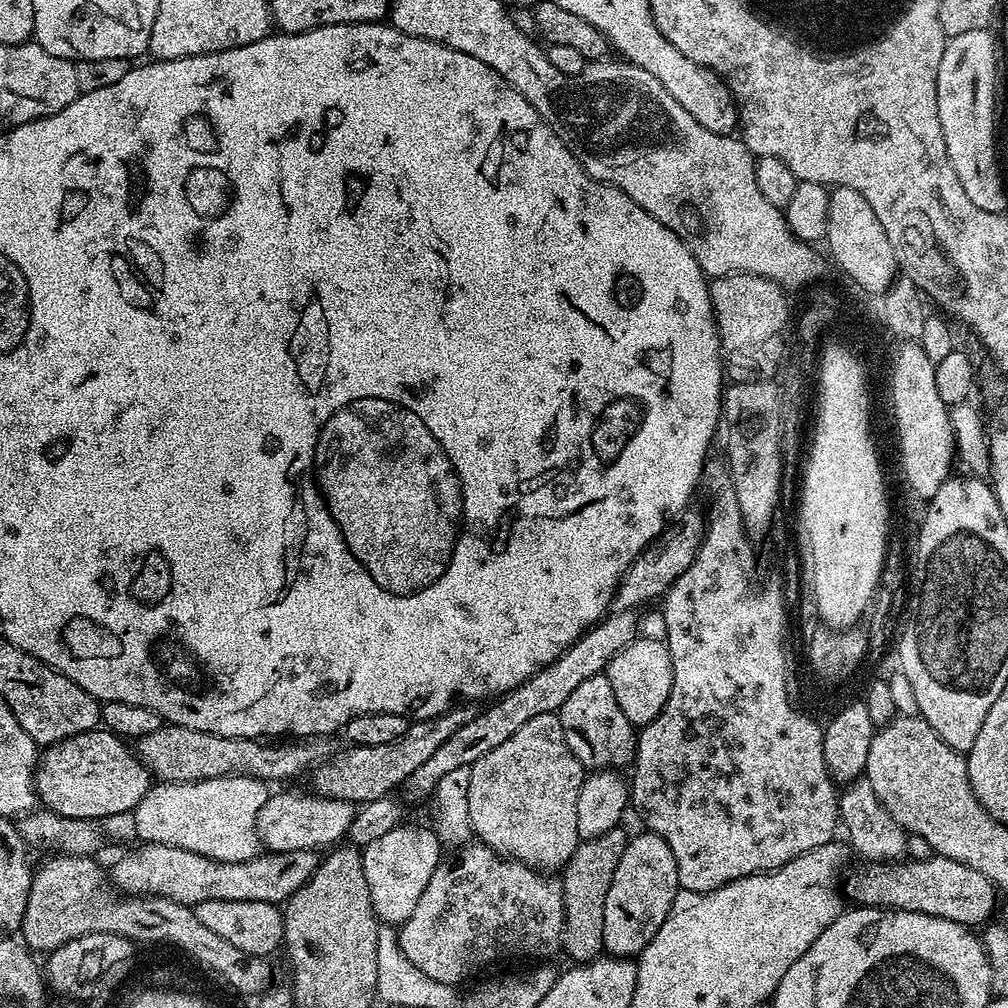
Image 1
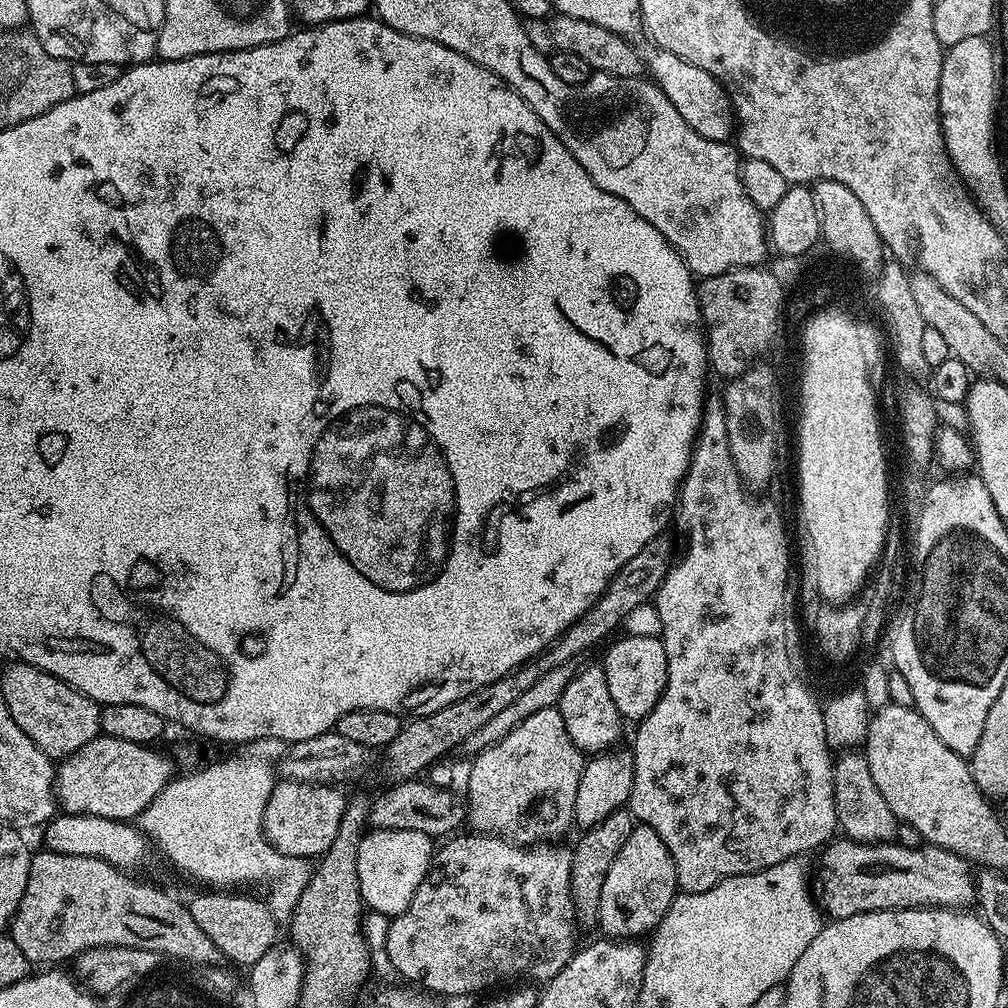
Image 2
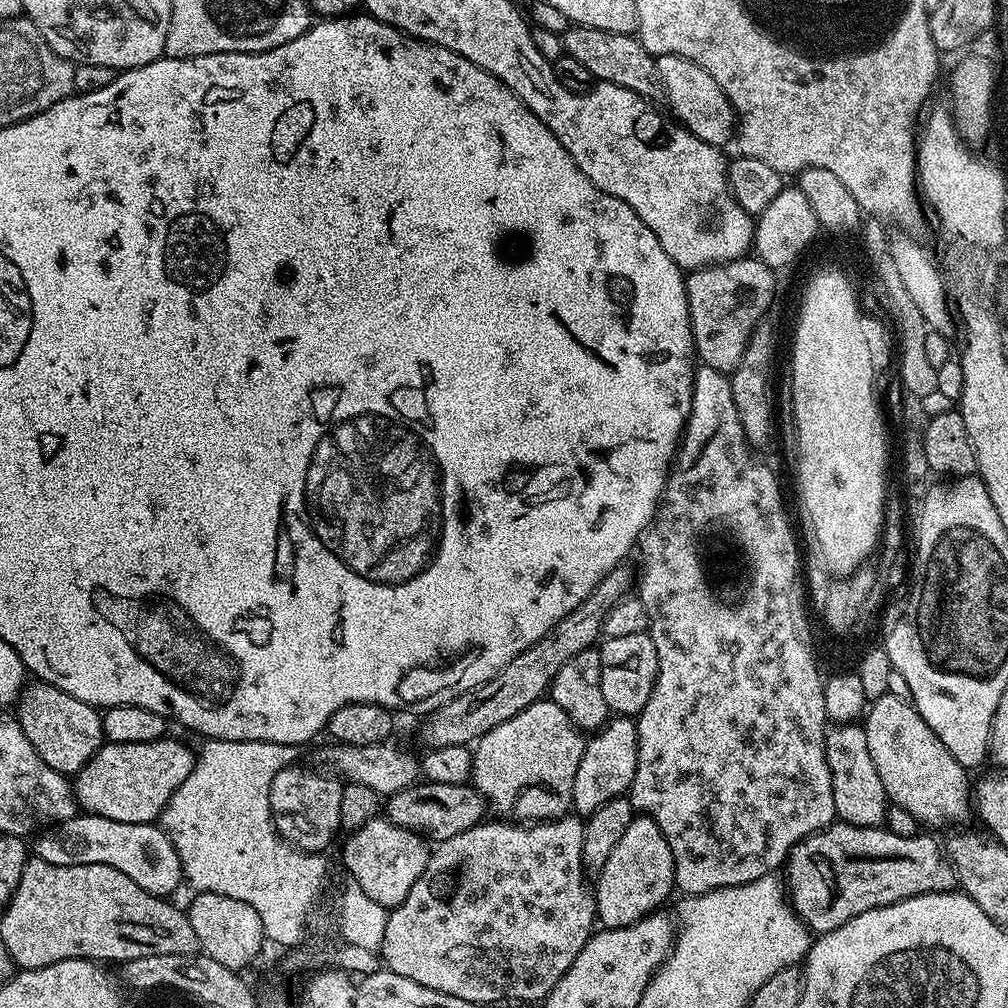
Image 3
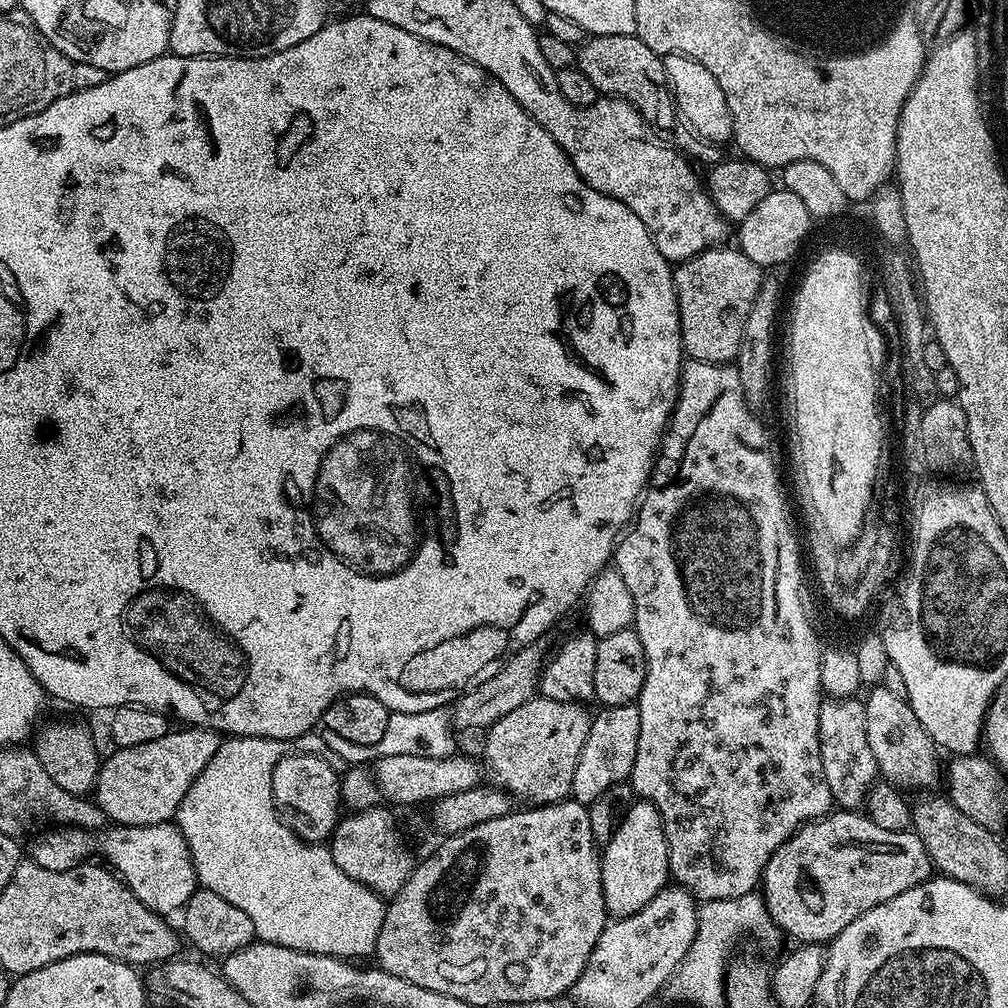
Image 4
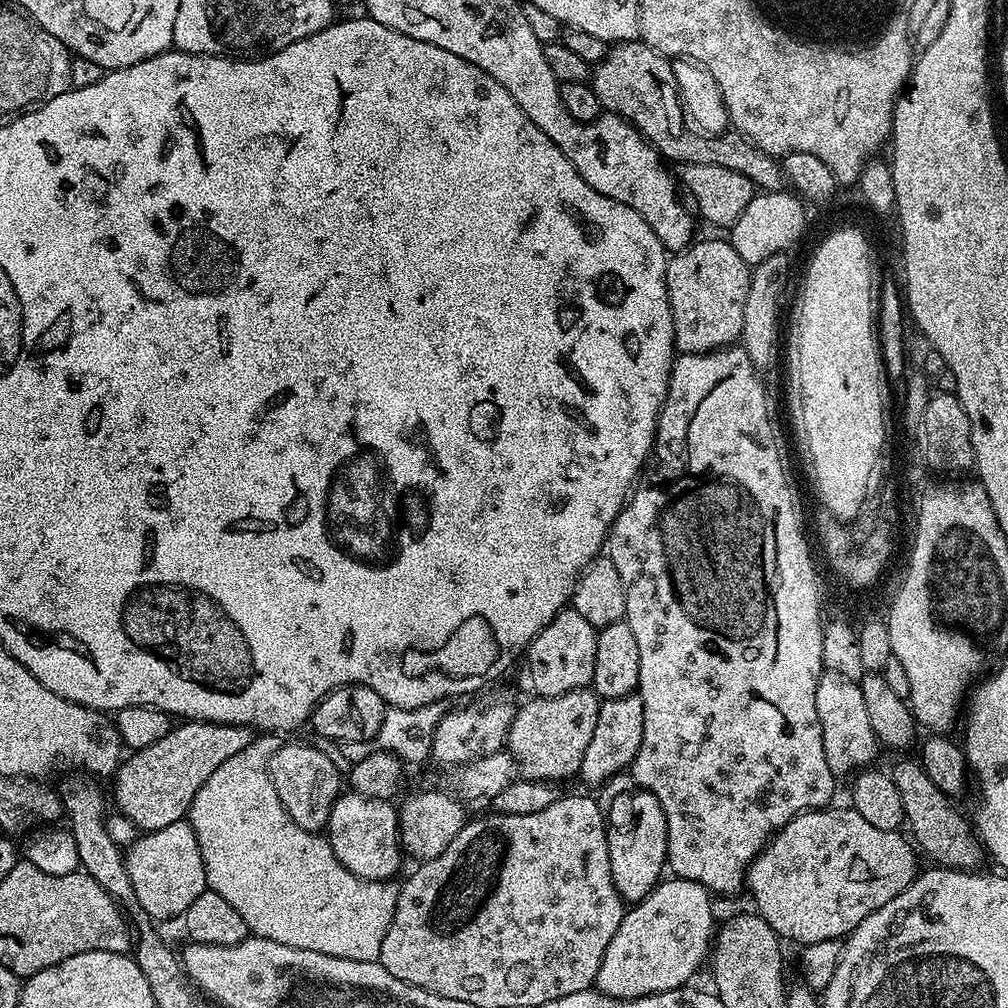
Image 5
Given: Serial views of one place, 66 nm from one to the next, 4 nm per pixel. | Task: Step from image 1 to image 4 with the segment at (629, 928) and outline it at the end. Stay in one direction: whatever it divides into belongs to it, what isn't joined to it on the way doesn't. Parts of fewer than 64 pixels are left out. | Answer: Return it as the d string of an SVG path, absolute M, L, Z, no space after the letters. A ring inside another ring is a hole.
M642 799L629 803L625 808L628 809L622 812L622 819L615 825L612 837L603 845L600 857L606 910L609 917L618 920L638 914L638 910L642 910L650 898L670 884L668 843L658 810L648 800Z

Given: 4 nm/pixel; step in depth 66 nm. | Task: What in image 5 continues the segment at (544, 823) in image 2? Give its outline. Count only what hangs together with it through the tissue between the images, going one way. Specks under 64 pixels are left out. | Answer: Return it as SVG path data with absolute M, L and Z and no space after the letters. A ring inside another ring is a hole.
M586 687L561 696L533 695L531 699L517 707L506 741L507 751L518 762L519 775L526 780L551 782L561 782L567 776L575 777L598 722L601 697L591 687Z

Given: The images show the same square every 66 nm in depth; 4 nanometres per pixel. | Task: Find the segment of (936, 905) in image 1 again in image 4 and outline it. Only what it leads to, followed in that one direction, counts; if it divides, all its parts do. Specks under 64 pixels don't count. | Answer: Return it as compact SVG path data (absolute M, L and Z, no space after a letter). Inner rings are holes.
M833 810L828 815L820 817L819 820L810 820L808 823L803 824L789 840L782 842L782 846L778 846L778 850L774 850L770 862L766 862L766 870L762 881L762 895L764 905L773 924L783 935L785 932L786 935L793 936L796 942L800 944L827 945L838 934L842 934L842 930L846 930L846 926L850 926L850 922L854 922L854 918L866 914L866 910L874 910L874 906L882 906L882 902L890 902L890 898L898 898L898 894L902 894L906 890L918 886L923 880L929 879L933 872L934 867L932 860L928 857L926 846L923 845L914 831L895 832L894 830L882 830L878 826L874 826L874 822L859 811Z

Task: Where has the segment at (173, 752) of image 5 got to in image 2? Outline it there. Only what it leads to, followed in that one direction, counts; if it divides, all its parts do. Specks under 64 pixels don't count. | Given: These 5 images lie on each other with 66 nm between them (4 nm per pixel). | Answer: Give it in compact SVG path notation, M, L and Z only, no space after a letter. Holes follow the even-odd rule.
M103 734L95 736L74 755L59 761L54 772L57 805L70 815L135 821L174 776L173 761L156 750L146 744L122 742Z

